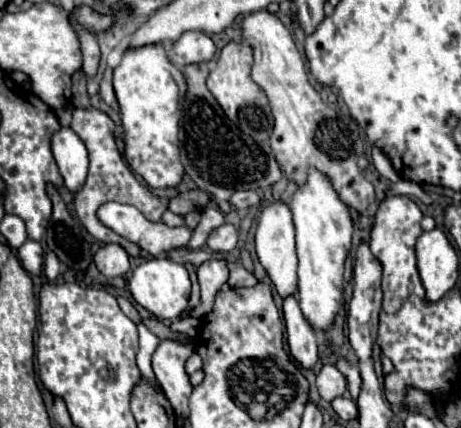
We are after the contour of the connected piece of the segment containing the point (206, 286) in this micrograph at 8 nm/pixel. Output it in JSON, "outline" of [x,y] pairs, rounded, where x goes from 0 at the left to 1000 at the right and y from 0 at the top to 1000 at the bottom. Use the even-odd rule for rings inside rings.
{"outline":[[[447,607],[434,626],[430,626],[430,659],[434,659],[434,678],[438,678],[438,710],[425,715],[412,738],[416,743],[443,743],[456,724],[460,724],[460,701],[469,692],[469,682],[482,673],[482,664],[495,654],[495,612],[490,607]]]}

